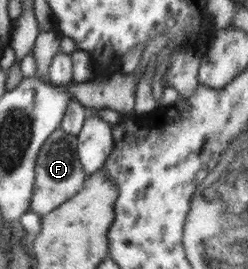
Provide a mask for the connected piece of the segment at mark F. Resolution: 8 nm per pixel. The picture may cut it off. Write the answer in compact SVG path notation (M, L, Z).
M60 128L55 133L50 133L36 155L34 165L34 183L32 183L32 195L30 195L29 212L40 217L52 212L58 206L74 196L84 180L86 180L85 167L78 158L78 134L66 134Z

